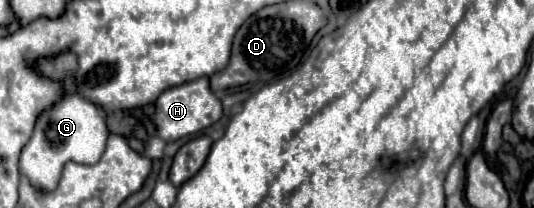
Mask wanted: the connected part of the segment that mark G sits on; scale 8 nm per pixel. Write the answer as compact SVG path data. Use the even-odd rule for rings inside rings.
M66 50L66 52L58 52L58 56L42 56L42 60L34 62L34 68L40 76L46 76L62 84L62 98L40 114L30 142L22 148L20 172L26 174L36 188L54 190L60 180L62 168L68 162L96 164L100 160L110 132L106 128L106 122L100 110L90 100L86 100L78 92L78 86L74 84L74 72L76 72L74 52Z

